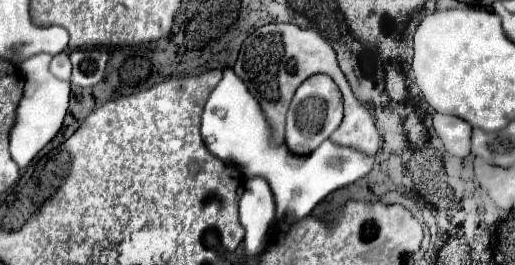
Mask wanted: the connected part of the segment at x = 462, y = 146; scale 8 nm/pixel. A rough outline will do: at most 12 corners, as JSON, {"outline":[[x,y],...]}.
{"outline":[[436,113],[434,129],[450,155],[470,155],[470,123]]}

